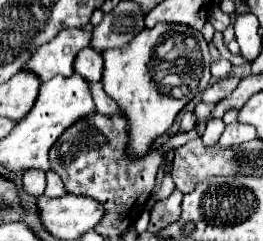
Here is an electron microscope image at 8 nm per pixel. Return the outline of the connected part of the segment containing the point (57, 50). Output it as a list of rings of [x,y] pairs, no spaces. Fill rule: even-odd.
[[[60,31],[50,43],[44,43],[42,47],[38,47],[36,53],[32,53],[32,59],[28,59],[28,67],[24,67],[24,71],[32,71],[42,83],[50,81],[54,75],[70,77],[74,73],[72,63],[76,53],[88,47],[88,43],[90,31]]]

